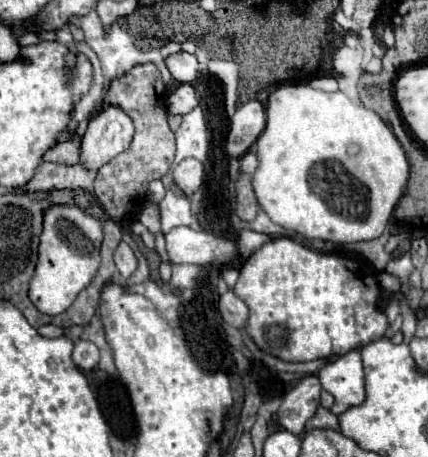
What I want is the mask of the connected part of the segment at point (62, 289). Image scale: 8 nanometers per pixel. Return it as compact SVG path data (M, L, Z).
M49 205L43 213L43 233L39 243L39 261L35 267L35 275L29 285L29 299L33 305L45 313L45 315L59 315L69 307L69 299L75 299L77 293L81 293L97 275L97 269L101 265L101 243L103 243L103 227L101 223L85 213L81 207L75 205Z

